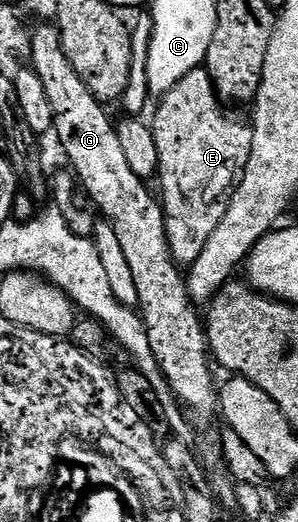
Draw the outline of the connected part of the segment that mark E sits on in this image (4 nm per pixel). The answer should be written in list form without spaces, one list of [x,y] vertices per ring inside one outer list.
[[[205,67],[191,71],[173,90],[162,96],[159,103],[161,106],[151,120],[151,128],[155,135],[155,147],[159,151],[157,167],[161,177],[160,196],[163,198],[166,239],[177,265],[188,267],[195,263],[195,259],[199,259],[207,239],[211,239],[211,231],[215,231],[223,215],[227,215],[227,207],[243,179],[247,159],[251,155],[253,127],[246,122],[244,125],[239,118],[232,117],[224,109],[226,106]]]

